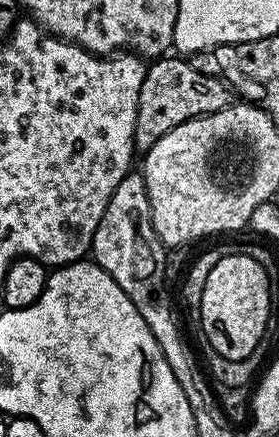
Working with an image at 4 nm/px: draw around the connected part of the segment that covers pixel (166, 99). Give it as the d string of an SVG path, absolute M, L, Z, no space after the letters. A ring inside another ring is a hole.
M163 55L151 60L146 67L144 83L140 87L140 99L136 111L136 131L134 148L138 151L151 149L172 127L180 123L203 117L216 111L224 111L235 104L236 94L220 77L204 75L196 71L189 60L178 55ZM182 60L182 61L181 61Z

